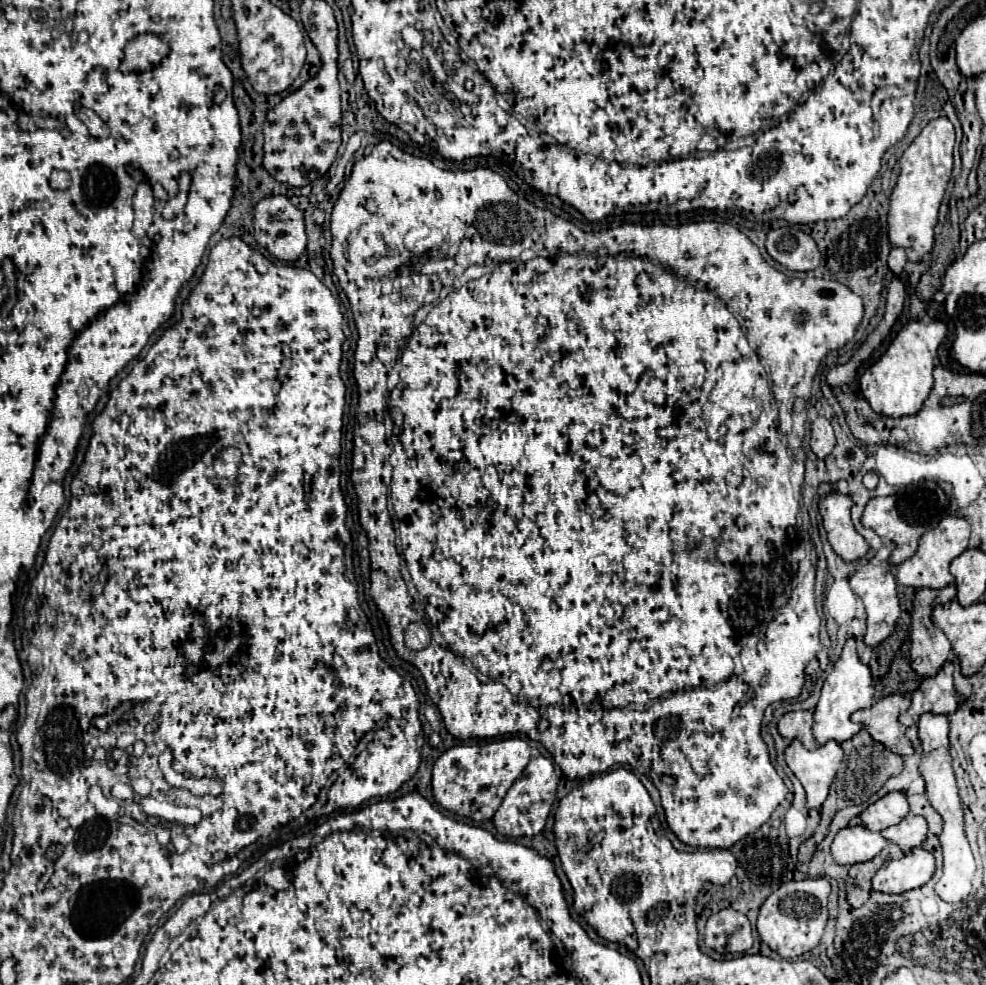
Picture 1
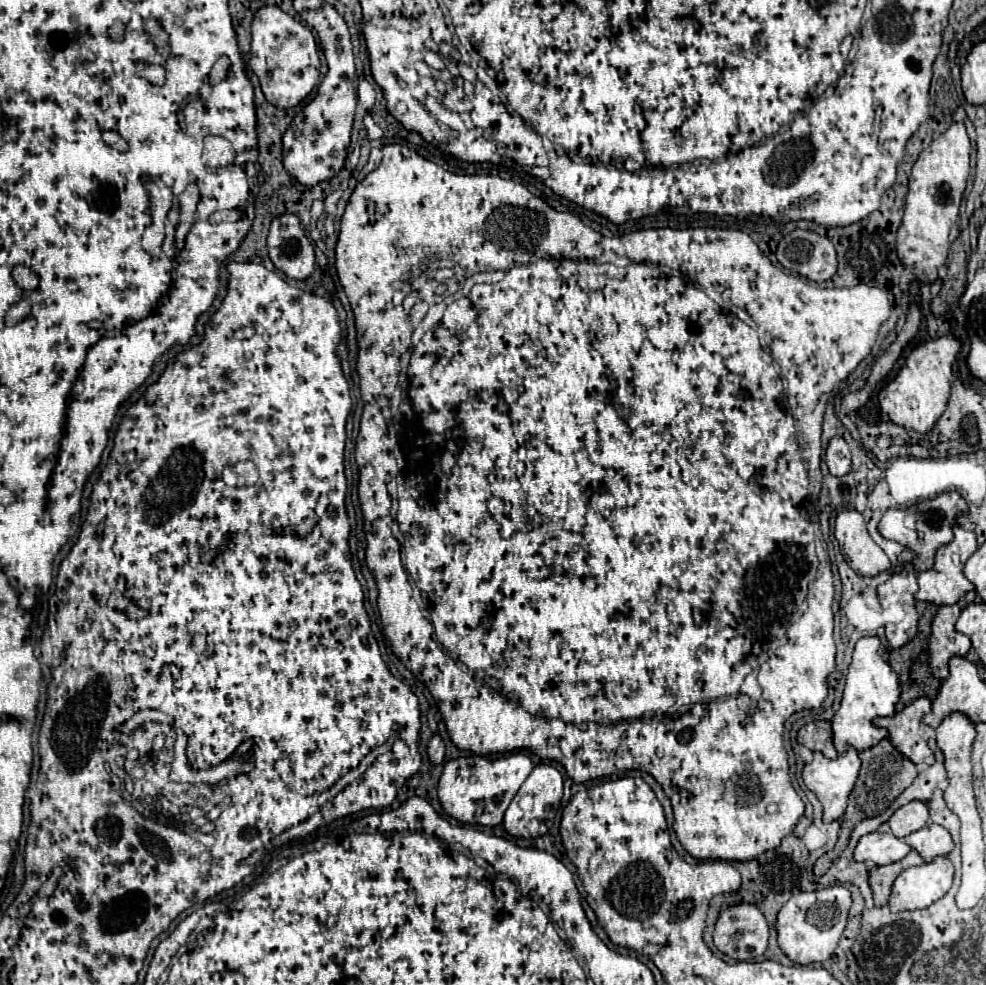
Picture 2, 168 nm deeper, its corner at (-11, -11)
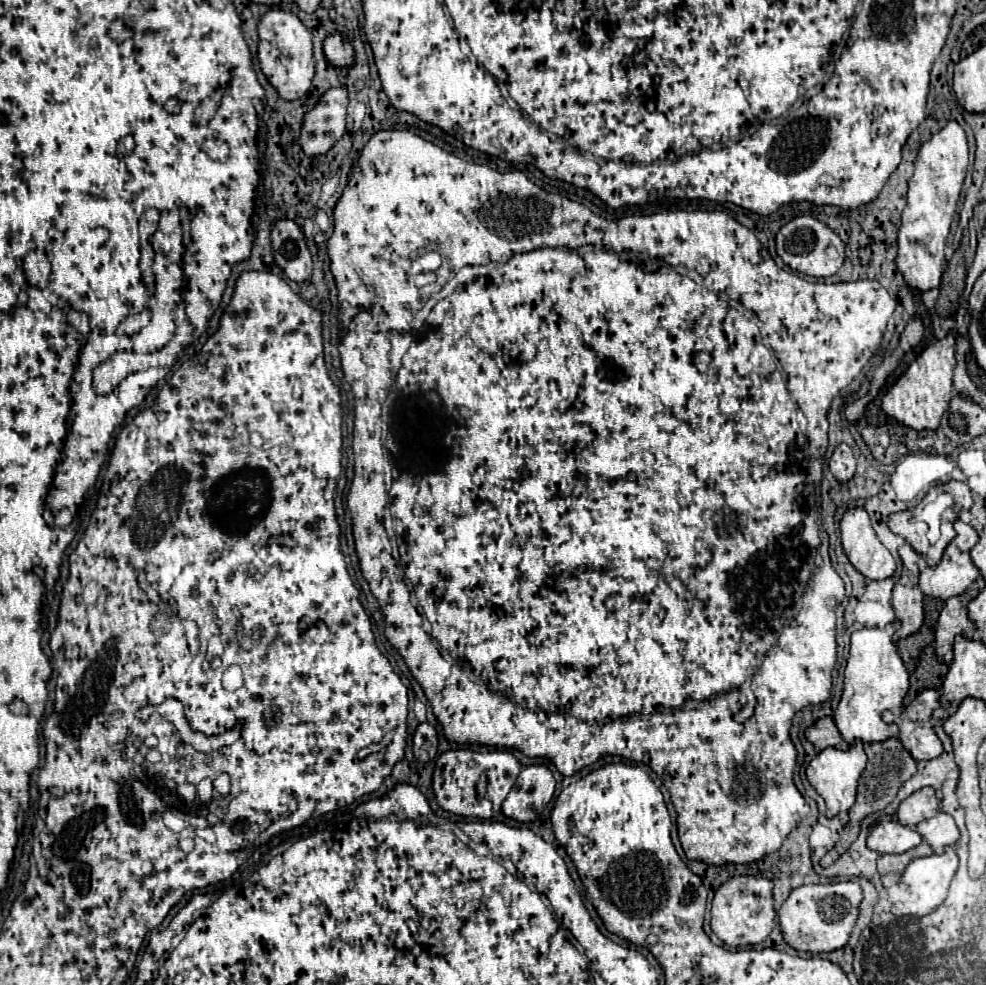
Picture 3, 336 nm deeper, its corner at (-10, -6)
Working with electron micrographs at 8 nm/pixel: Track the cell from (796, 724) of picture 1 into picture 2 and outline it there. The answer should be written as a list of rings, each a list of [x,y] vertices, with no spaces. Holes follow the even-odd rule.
[[[814,721],[804,725],[798,731],[798,743],[812,751],[820,751],[830,759],[838,757],[838,751],[834,749],[834,743],[832,743],[832,727],[828,721]]]

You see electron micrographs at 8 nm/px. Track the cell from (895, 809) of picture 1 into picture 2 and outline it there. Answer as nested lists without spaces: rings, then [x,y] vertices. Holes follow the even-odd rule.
[[[910,801],[908,805],[900,807],[890,819],[888,819],[888,827],[896,837],[906,837],[922,827],[928,825],[930,813],[926,809],[924,801]]]

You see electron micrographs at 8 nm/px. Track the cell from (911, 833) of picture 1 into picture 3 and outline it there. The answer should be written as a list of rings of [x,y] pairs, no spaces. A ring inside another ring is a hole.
[[[939,812],[937,816],[933,816],[929,820],[923,820],[921,824],[917,824],[915,830],[933,848],[935,854],[943,852],[945,846],[953,846],[959,840],[959,830],[957,830],[953,818],[943,812]]]

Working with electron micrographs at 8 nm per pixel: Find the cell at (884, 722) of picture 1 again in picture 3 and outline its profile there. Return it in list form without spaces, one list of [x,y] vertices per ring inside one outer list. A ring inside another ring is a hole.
[[[923,690],[899,716],[893,716],[891,712],[883,714],[885,722],[899,726],[899,740],[917,762],[933,760],[943,752],[941,740],[929,724],[935,708],[939,708],[939,694],[935,690]]]

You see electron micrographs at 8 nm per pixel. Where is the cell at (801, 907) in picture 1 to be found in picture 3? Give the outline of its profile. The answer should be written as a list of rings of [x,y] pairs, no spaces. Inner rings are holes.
[[[831,882],[795,888],[779,908],[779,924],[785,942],[797,952],[823,954],[843,948],[859,914],[861,888],[857,882]]]

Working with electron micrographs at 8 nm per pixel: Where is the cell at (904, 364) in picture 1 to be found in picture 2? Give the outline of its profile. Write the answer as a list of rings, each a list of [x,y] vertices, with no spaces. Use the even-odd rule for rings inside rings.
[[[948,334],[926,341],[910,353],[898,377],[890,381],[878,395],[880,407],[890,417],[890,421],[894,421],[900,427],[914,429],[918,433],[928,433],[934,427],[934,423],[942,417],[950,397],[954,380],[952,369],[959,351],[959,340]]]

